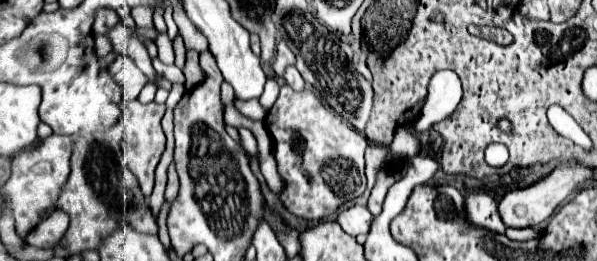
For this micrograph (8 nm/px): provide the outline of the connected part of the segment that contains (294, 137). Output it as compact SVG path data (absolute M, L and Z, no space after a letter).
M284 85L274 107L268 111L266 127L274 139L278 171L286 181L280 199L296 217L322 221L366 191L366 135L326 107L310 89L292 91L292 87Z

